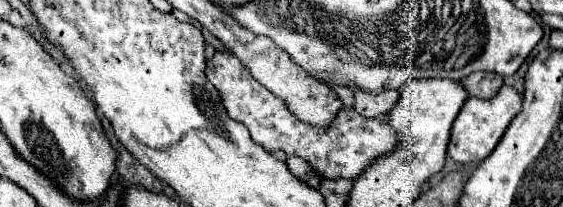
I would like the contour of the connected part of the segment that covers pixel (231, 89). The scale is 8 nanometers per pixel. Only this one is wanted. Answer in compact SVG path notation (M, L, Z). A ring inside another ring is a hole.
M218 50L210 60L206 60L208 82L218 90L228 116L244 124L254 142L258 142L266 152L282 150L286 156L298 156L310 164L314 174L322 180L354 178L358 176L374 158L390 152L398 144L396 132L378 118L358 116L354 110L342 108L334 122L326 128L316 128L300 122L270 90L258 84L246 66L228 50Z

